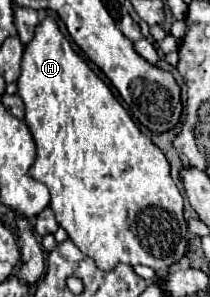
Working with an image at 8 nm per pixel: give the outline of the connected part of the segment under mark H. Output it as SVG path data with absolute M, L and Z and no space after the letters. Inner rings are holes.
M45 17L43 21L37 23L35 27L35 35L33 39L25 45L23 51L23 59L21 59L21 75L17 79L17 93L25 103L25 123L35 139L37 145L37 157L35 163L29 169L29 175L41 183L47 185L49 193L51 193L51 203L49 207L55 213L57 223L67 231L67 235L73 239L73 243L85 253L89 255L95 265L103 271L111 271L117 263L129 263L129 265L149 265L157 271L157 275L161 271L165 271L165 267L169 267L169 263L179 263L185 257L185 247L187 247L187 223L183 219L183 197L177 189L177 185L171 179L171 167L167 157L163 155L163 151L153 145L153 141L149 137L145 137L139 127L135 125L135 121L131 119L131 115L123 109L123 105L117 101L117 97L113 95L113 91L103 83L103 79L99 75L93 73L93 69L73 51L71 43L65 39L65 35L61 33L57 21L53 17Z

